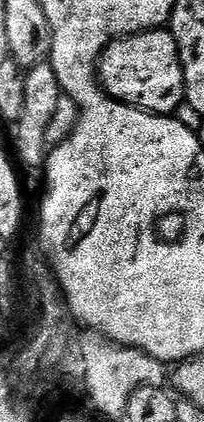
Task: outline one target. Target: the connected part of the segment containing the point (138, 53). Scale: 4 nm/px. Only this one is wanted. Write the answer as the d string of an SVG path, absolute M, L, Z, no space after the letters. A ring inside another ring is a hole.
M157 29L143 31L137 35L126 35L113 39L104 48L104 54L98 59L98 79L109 99L116 99L128 107L136 107L140 111L148 111L151 115L171 116L185 102L184 74L180 64L178 45L174 41L171 30Z

